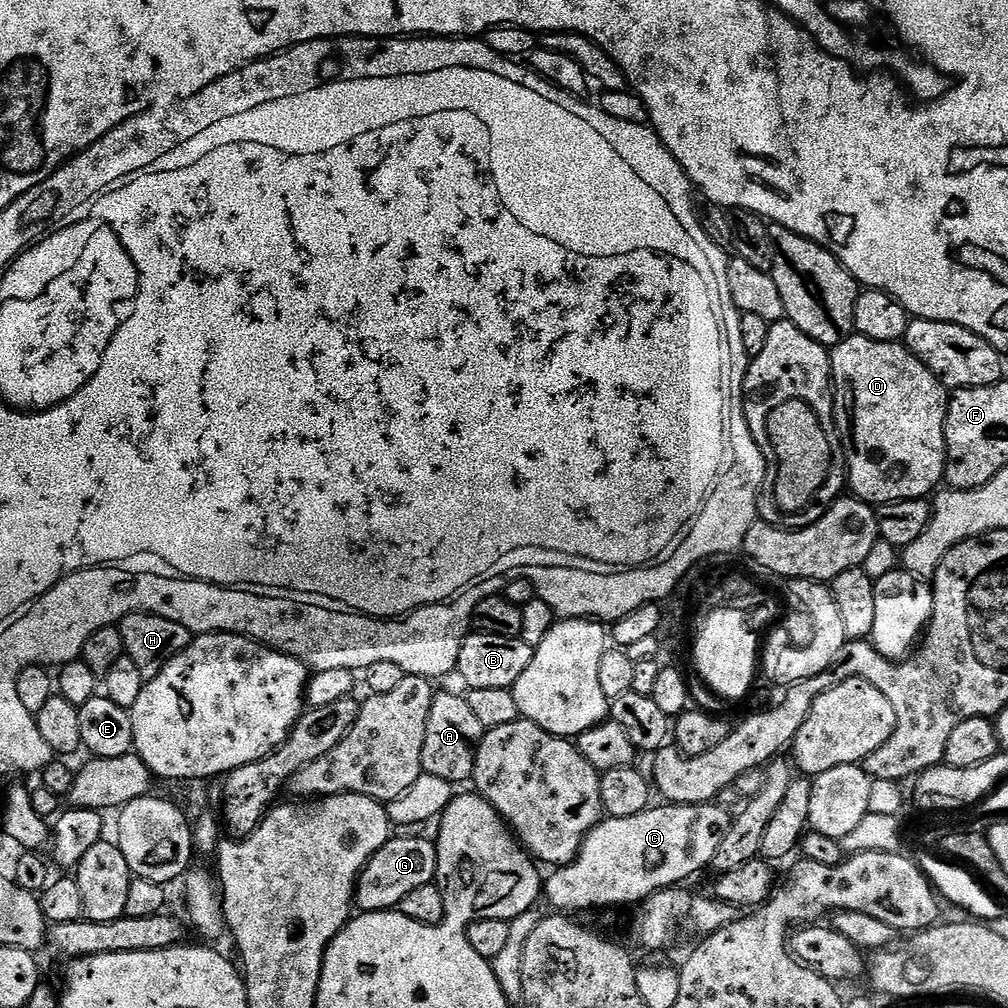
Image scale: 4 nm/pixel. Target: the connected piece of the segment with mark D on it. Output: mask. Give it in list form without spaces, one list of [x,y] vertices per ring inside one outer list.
[[[859,334],[848,336],[831,349],[835,434],[844,449],[846,484],[851,495],[865,504],[879,506],[899,500],[923,500],[941,487],[946,463],[944,423],[949,389],[903,343],[878,342]]]

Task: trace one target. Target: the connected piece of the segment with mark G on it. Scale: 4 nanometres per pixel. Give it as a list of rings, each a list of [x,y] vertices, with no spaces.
[[[400,834],[397,838],[389,838],[383,846],[369,858],[368,864],[360,871],[356,880],[354,904],[360,912],[387,912],[399,909],[402,898],[410,894],[410,890],[418,890],[418,886],[426,886],[436,879],[436,845],[431,839],[423,840],[416,834]]]

